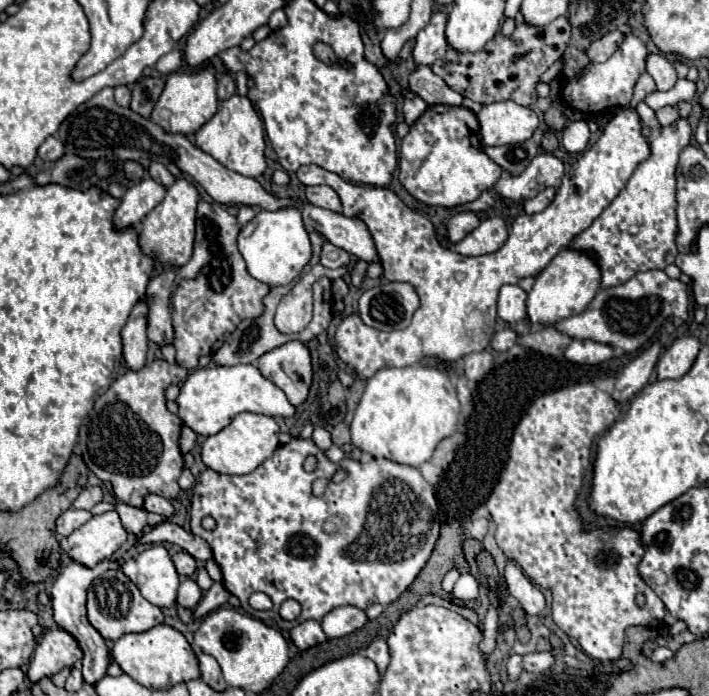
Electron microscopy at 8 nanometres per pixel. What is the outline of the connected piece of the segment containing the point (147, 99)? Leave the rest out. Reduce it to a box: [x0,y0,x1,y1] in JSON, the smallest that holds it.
[131,77,165,117]

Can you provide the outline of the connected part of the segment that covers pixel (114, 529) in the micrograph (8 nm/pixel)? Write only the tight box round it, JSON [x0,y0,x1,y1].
[61,511,129,567]

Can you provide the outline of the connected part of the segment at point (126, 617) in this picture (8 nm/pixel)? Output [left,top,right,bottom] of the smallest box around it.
[87,569,165,641]

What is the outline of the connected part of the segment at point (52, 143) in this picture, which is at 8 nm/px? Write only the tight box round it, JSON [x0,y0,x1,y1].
[39,137,63,161]

